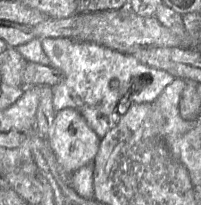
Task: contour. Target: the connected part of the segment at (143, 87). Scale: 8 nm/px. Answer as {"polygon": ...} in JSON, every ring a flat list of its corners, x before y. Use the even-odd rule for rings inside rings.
{"polygon":[[34,38,16,49,27,61,51,65,62,72,62,81,53,87,55,112,65,108,77,110,101,139,118,125,133,104,154,102,175,80,167,71,143,64,131,54,92,42]]}

